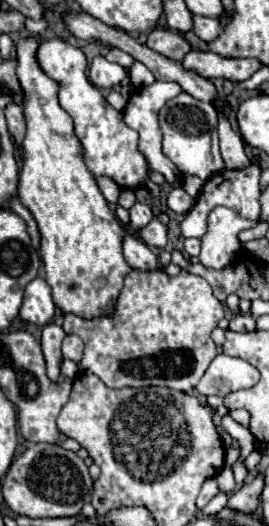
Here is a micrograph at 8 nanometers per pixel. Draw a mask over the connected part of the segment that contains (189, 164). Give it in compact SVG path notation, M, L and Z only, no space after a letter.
M181 92L161 108L159 124L163 132L163 152L183 174L193 174L201 180L207 180L215 172L225 169L219 147L217 112L211 104L195 100L187 92Z

